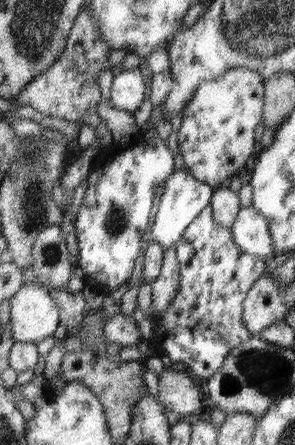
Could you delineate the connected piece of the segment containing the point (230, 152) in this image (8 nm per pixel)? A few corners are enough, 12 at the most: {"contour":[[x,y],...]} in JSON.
{"contour":[[264,79],[201,83],[181,112],[190,175],[218,188],[254,153]]}

